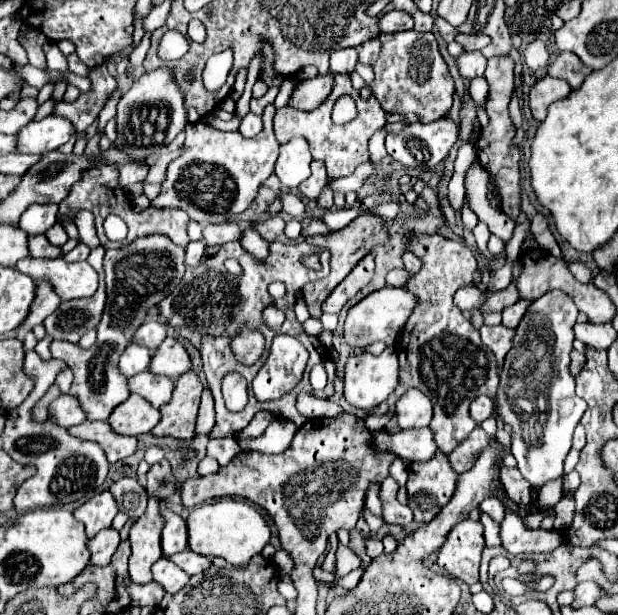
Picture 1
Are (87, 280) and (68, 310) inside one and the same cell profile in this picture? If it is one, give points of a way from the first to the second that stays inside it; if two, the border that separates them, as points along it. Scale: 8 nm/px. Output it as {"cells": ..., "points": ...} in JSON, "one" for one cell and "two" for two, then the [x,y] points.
{"cells":"two","points":[[62,302],[92,297],[92,294],[95,294],[98,287],[98,273],[87,263],[87,260]]}

